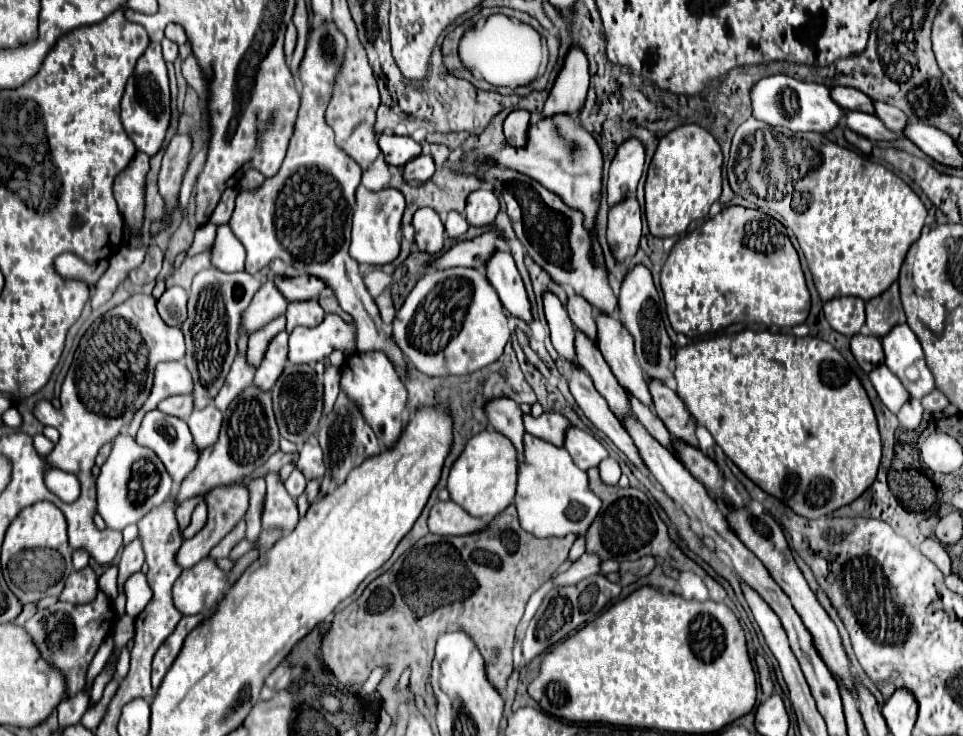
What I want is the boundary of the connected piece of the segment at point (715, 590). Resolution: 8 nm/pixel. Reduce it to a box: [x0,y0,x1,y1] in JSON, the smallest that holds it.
[706,576,726,602]

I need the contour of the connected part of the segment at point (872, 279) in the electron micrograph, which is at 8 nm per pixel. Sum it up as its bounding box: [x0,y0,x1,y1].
[748,132,926,302]

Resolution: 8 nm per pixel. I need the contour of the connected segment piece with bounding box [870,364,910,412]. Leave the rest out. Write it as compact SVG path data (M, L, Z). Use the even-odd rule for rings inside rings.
M886 364L876 366L870 372L870 380L872 380L872 384L874 384L880 400L884 402L884 406L890 412L898 412L900 406L910 398L908 392L906 392L906 388L902 386L900 378L896 374L892 374Z

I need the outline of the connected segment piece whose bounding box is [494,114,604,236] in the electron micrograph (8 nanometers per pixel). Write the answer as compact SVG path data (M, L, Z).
M556 114L556 116L538 116L536 122L530 122L528 128L528 142L524 148L506 146L496 156L496 162L514 168L544 188L554 192L570 204L570 208L578 210L584 216L584 228L588 228L590 236L596 234L596 216L600 208L600 194L602 194L602 150L592 134L578 122L574 114Z

